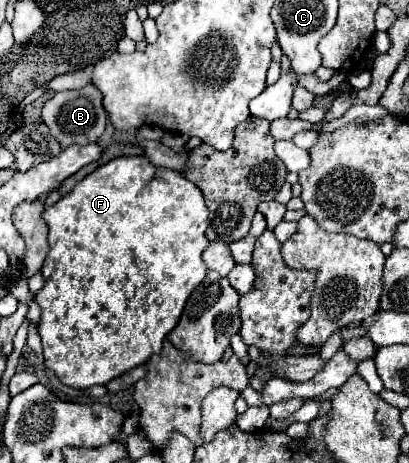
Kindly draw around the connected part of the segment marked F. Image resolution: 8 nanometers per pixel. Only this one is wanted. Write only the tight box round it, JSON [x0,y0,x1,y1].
[35,156,209,388]

